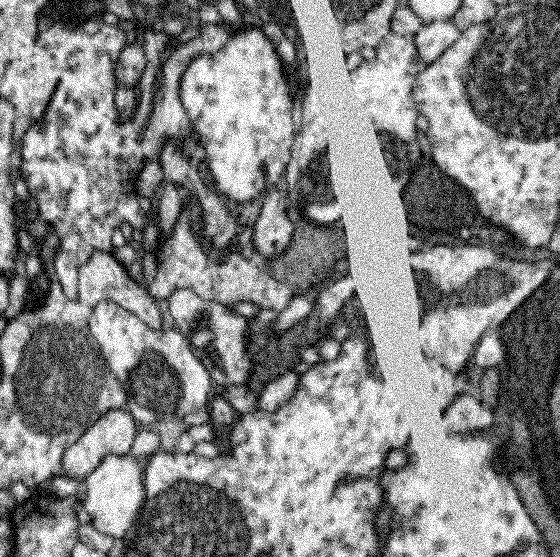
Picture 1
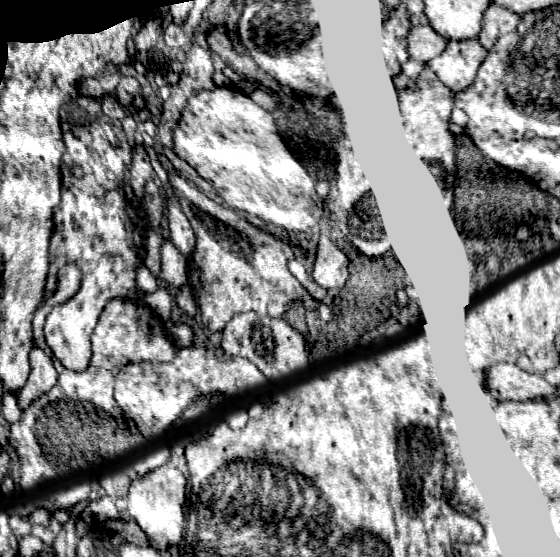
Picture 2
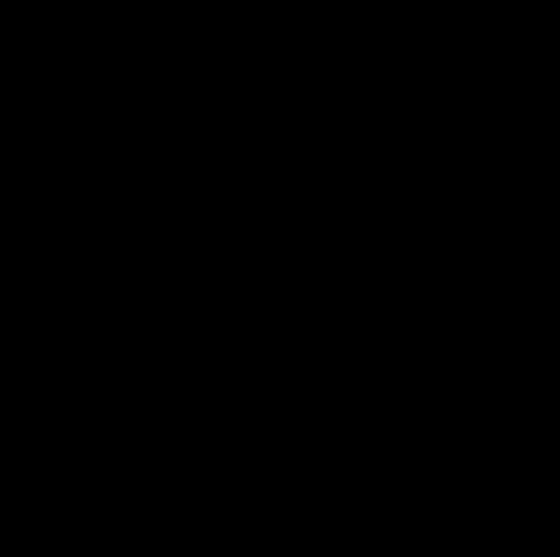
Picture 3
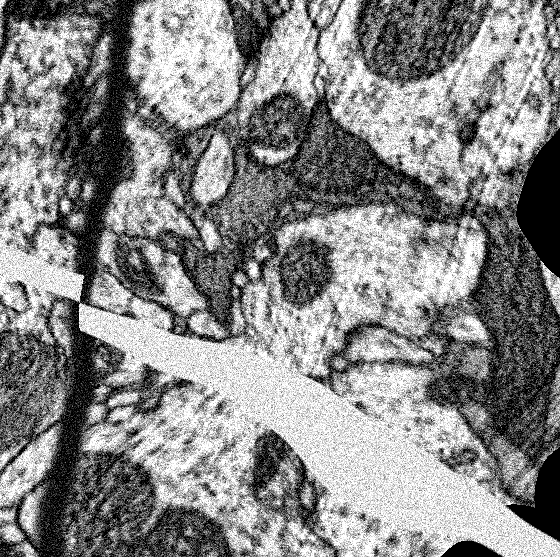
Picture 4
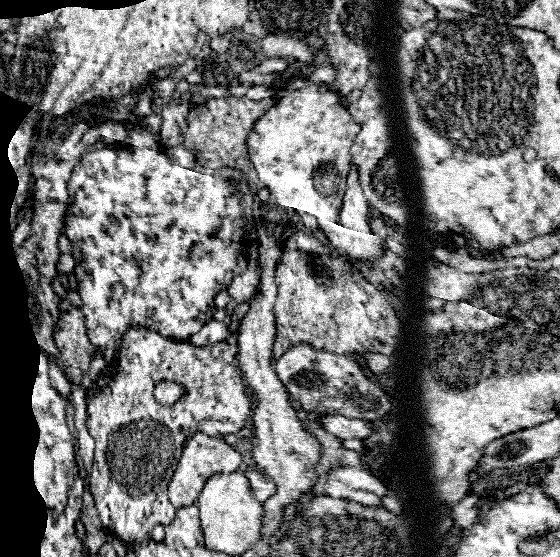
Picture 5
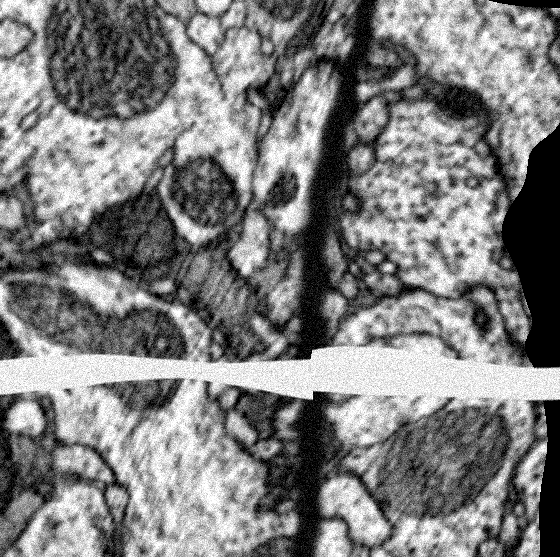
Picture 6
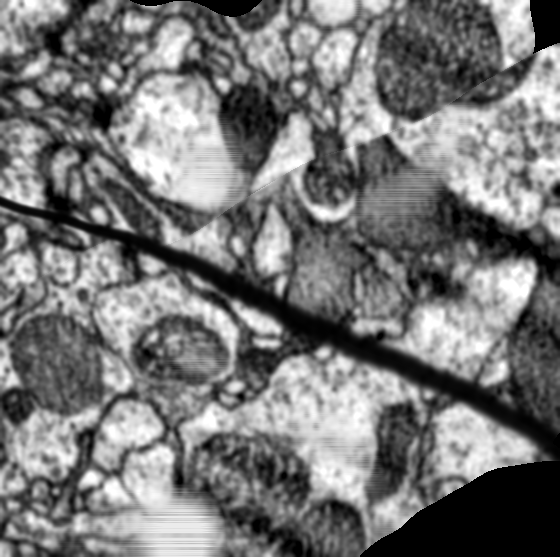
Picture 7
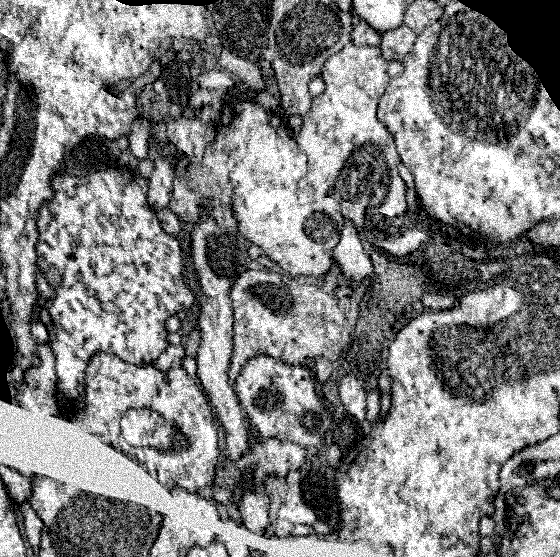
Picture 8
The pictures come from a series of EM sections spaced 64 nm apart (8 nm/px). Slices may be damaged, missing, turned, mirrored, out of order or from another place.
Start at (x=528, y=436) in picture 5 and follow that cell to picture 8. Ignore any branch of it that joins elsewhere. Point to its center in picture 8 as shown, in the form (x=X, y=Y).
(x=549, y=459)

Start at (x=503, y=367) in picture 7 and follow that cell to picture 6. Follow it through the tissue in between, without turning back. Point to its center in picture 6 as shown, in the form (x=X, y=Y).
(x=24, y=416)

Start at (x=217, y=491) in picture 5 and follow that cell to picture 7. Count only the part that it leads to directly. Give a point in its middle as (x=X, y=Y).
(x=150, y=474)

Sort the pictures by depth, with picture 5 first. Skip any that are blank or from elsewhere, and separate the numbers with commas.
5, 8, 6, 1, 4, 2, 7

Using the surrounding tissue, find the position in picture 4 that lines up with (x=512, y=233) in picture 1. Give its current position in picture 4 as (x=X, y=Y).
(x=422, y=183)

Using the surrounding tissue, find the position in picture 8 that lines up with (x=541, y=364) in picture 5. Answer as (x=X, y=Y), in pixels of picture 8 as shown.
(x=545, y=363)

